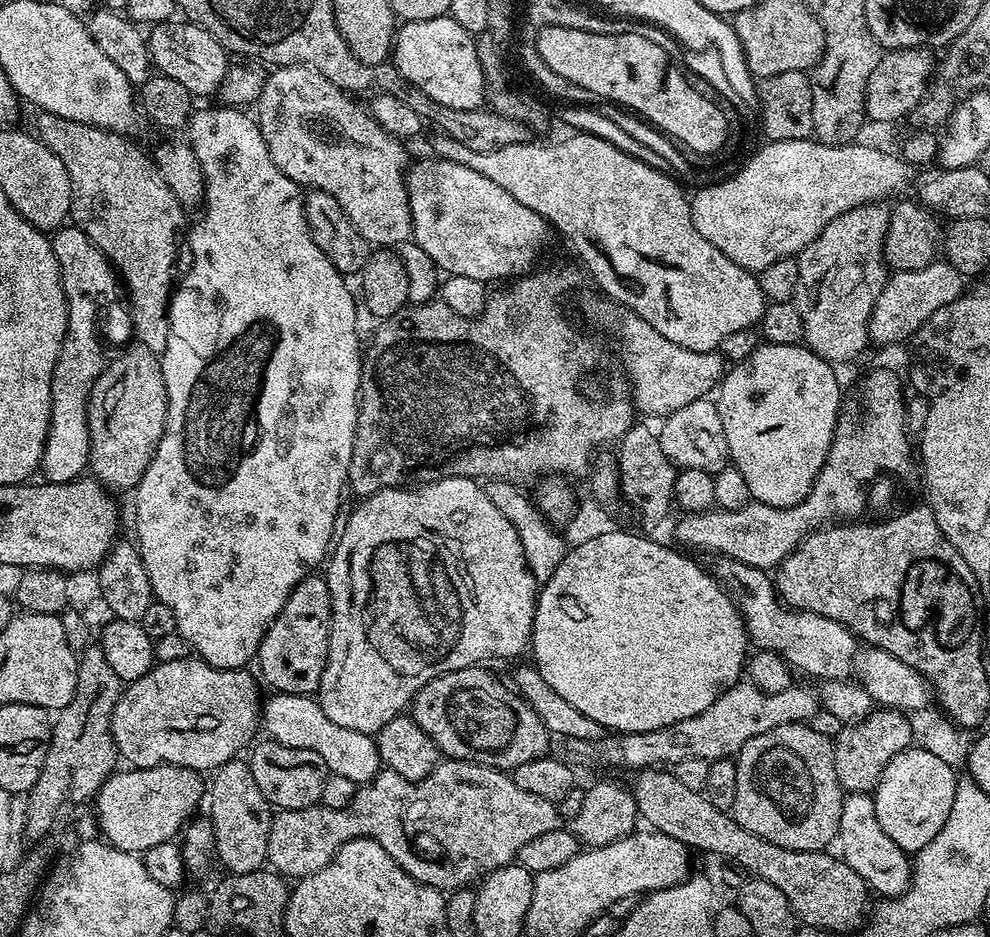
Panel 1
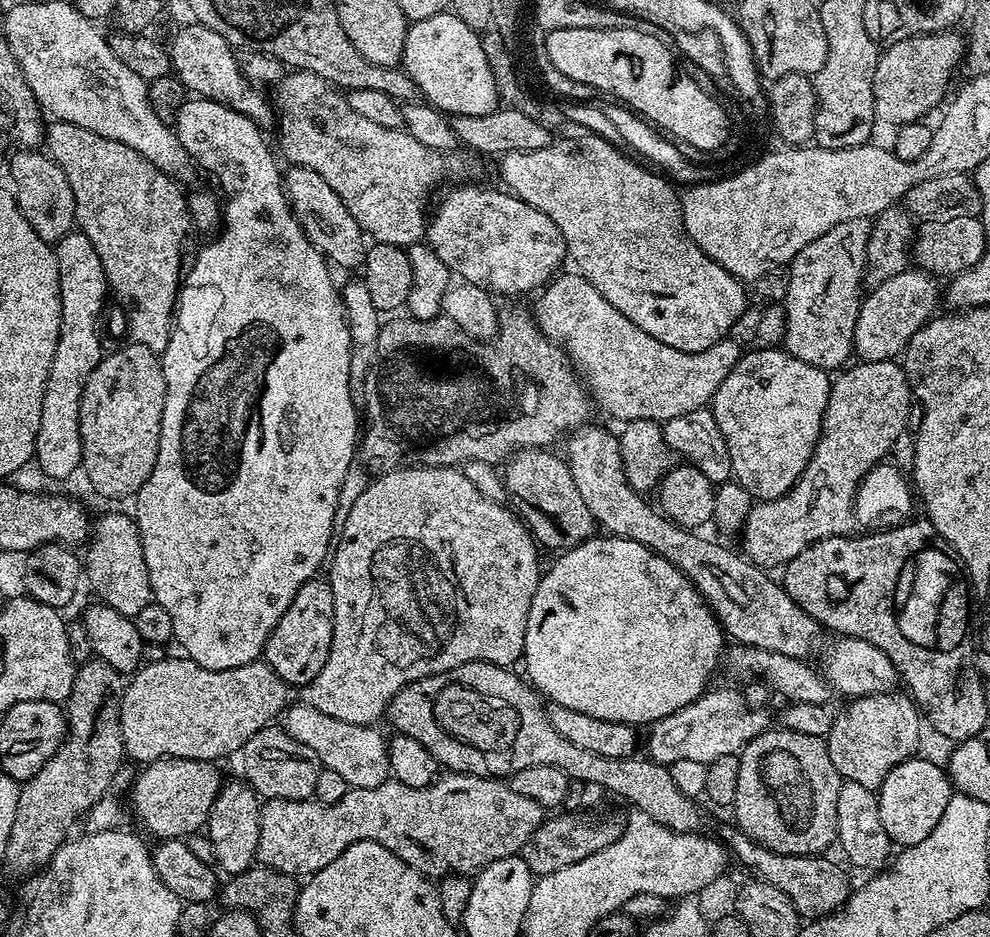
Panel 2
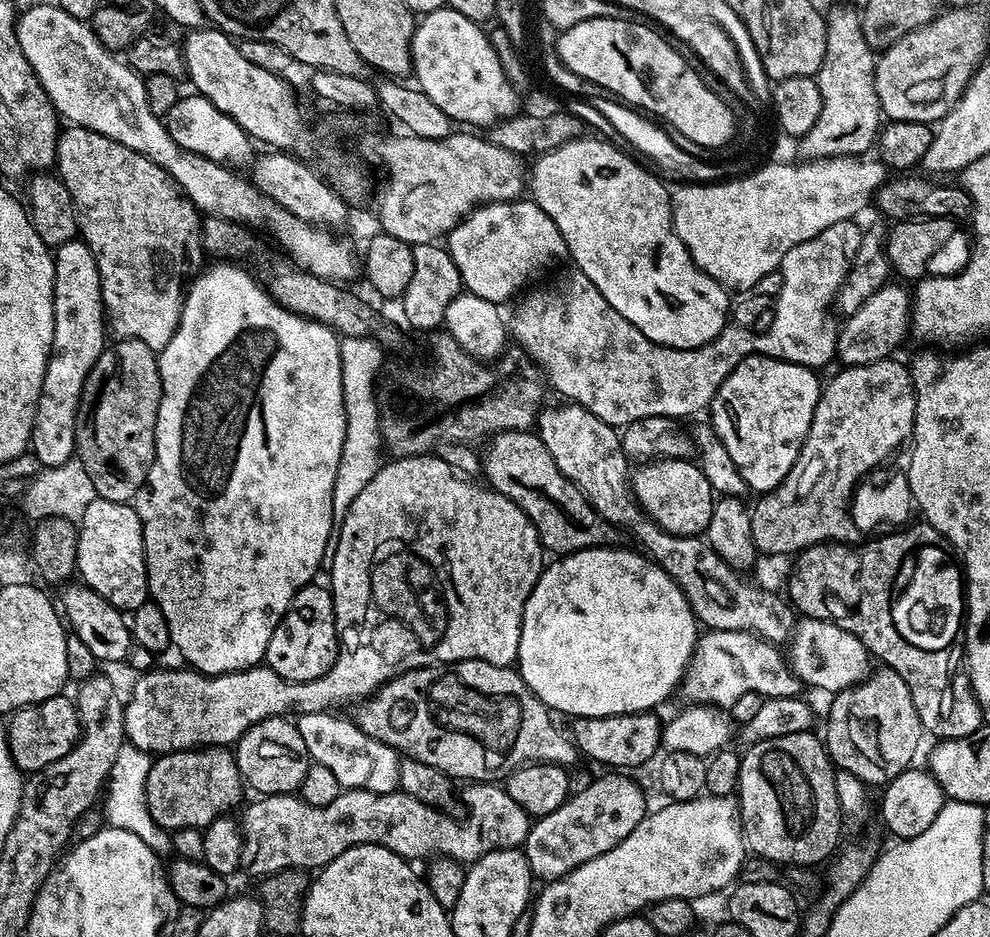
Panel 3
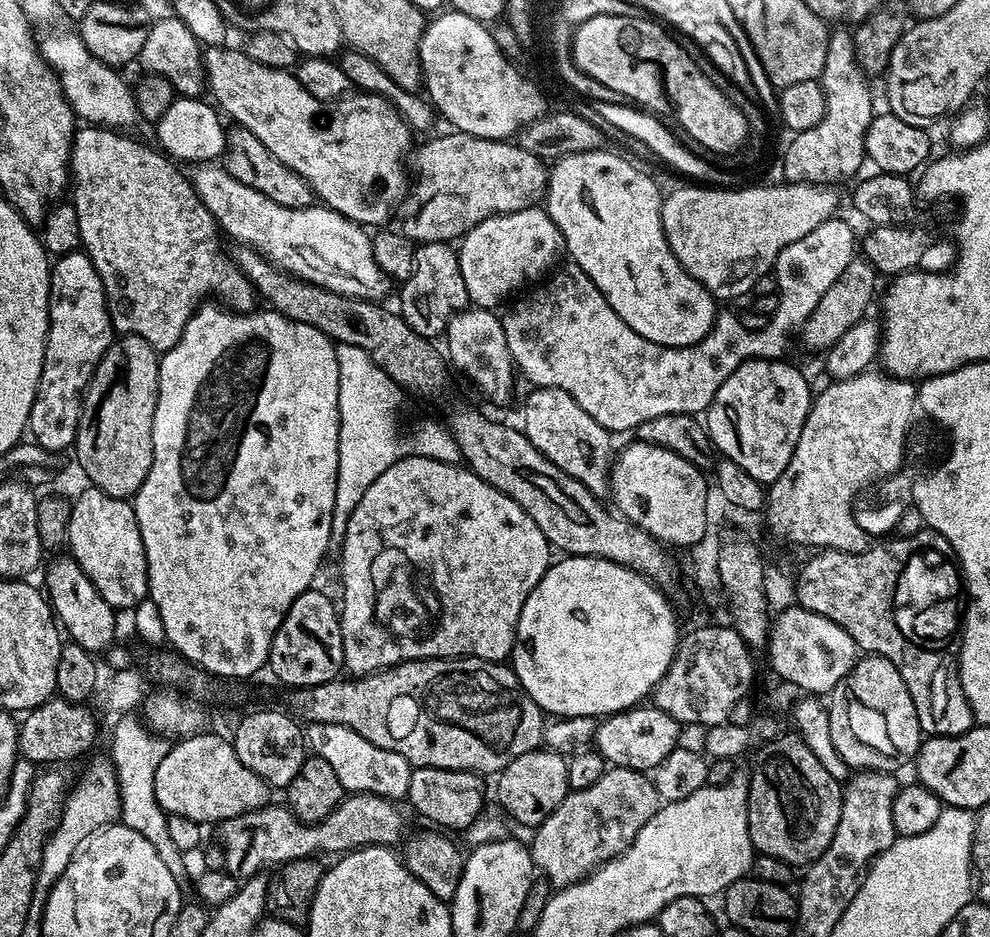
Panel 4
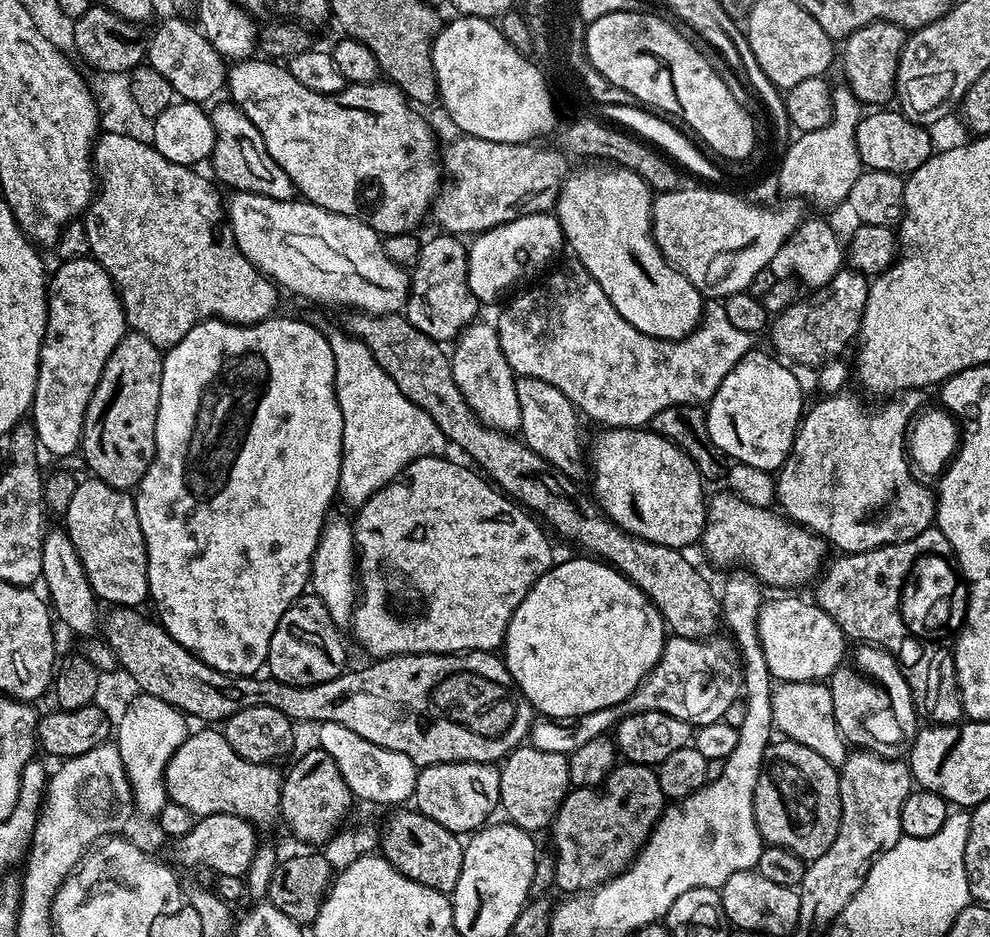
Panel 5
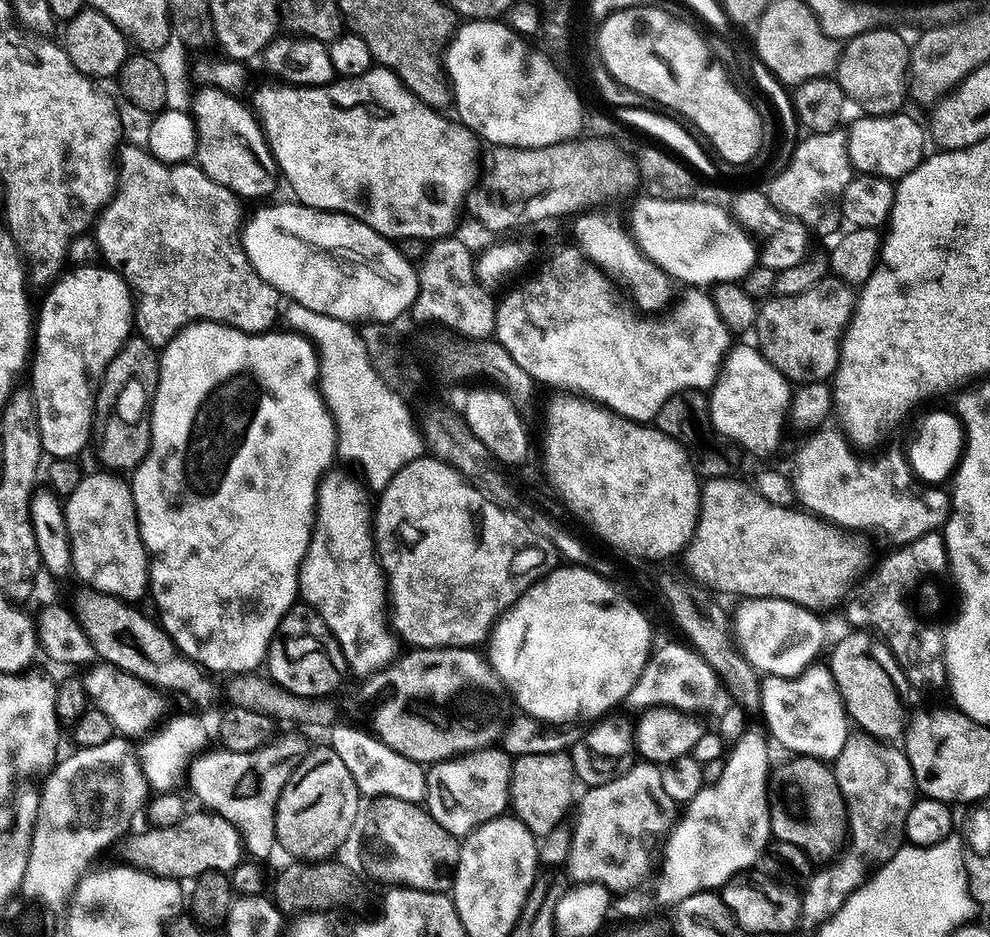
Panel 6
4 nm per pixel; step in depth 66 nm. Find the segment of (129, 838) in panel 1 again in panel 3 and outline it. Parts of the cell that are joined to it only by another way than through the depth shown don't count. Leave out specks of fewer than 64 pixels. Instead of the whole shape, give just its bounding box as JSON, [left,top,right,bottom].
[145,748,246,830]

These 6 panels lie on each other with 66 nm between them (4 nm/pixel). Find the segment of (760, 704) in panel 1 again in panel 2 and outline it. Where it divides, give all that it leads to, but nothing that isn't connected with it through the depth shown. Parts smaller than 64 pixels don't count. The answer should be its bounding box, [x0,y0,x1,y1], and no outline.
[647,687,769,765]

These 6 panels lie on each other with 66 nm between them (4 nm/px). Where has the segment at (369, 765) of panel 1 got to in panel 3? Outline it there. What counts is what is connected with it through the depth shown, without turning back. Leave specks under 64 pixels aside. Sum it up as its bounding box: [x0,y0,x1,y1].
[294,712,401,792]

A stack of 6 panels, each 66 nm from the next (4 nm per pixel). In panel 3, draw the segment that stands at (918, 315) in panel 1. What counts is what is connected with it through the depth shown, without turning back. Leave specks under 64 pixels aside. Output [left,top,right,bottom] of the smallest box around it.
[836,282,912,368]

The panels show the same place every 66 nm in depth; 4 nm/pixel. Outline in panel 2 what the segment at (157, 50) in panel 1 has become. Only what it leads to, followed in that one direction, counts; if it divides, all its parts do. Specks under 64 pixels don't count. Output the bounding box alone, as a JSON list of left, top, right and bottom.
[170,23,274,125]

